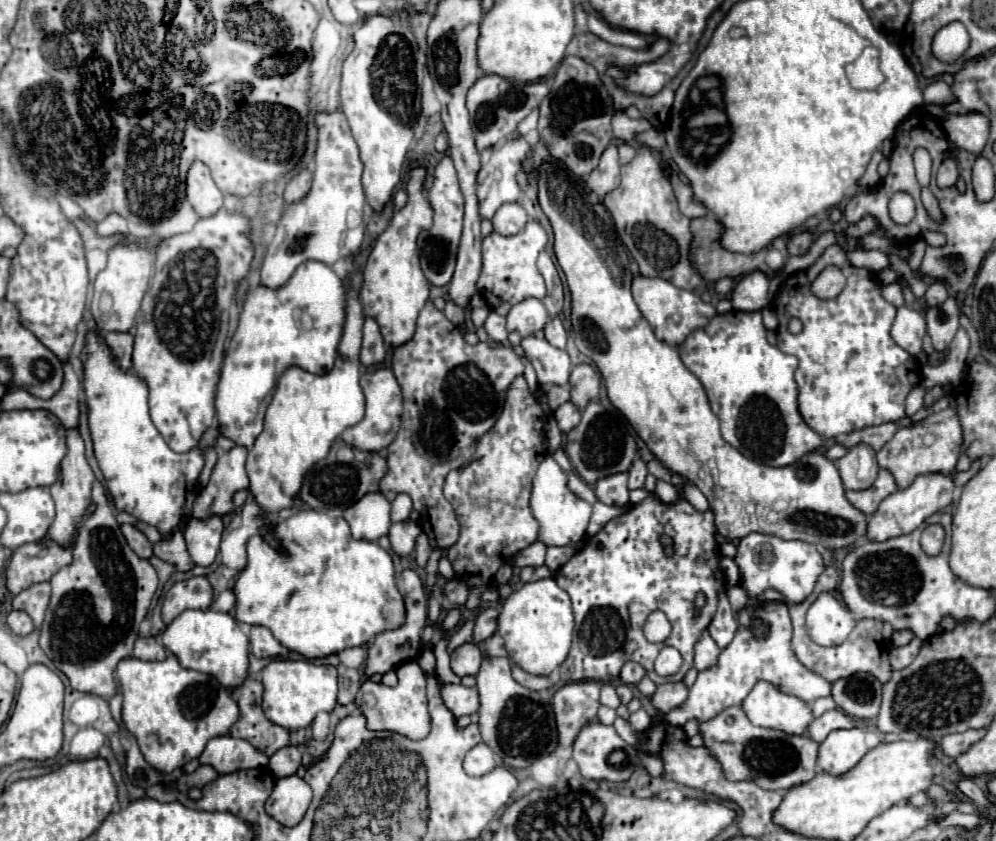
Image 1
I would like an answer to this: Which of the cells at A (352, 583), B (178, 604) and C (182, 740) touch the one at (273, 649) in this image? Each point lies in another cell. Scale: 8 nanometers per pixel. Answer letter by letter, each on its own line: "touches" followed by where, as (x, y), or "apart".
A: touches (271, 634)
B: apart
C: apart

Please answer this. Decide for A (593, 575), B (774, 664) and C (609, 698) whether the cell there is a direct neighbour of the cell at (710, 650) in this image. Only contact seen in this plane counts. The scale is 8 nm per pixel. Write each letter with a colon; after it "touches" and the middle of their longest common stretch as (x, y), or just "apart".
A: touches (694, 646)
B: touches (712, 664)
C: apart

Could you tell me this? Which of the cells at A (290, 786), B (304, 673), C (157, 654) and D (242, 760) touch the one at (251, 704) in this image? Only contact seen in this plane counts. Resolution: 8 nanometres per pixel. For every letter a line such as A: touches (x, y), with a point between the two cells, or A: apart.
A: apart
B: touches (263, 709)
C: apart
D: touches (250, 743)

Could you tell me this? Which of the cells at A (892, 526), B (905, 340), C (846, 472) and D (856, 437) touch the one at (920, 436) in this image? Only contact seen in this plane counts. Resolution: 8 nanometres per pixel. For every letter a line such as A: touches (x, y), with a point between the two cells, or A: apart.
A: touches (924, 474)
B: apart
C: touches (876, 460)
D: touches (888, 440)

